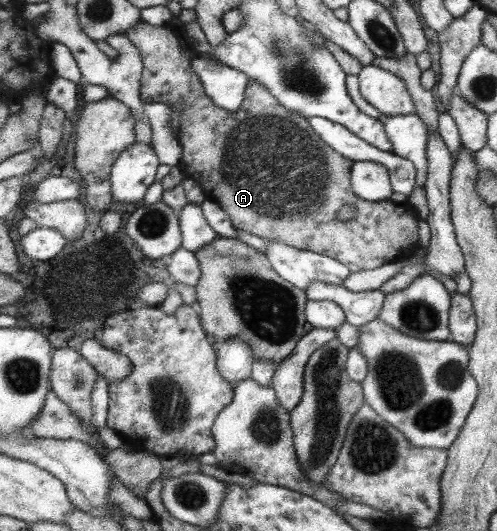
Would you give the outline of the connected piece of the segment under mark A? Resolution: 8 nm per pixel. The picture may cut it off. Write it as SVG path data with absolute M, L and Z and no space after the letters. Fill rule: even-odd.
M140 21L131 28L128 28L123 34L130 40L130 43L134 46L135 50L140 54L140 58L143 62L140 85L138 88L139 96L143 103L150 102L162 102L167 104L178 104L180 106L180 119L178 120L178 129L175 135L181 145L182 155L181 160L177 166L181 169L185 178L194 180L201 190L203 190L206 198L210 198L215 201L217 205L227 214L227 218L231 220L231 226L236 231L242 231L245 233L253 234L267 243L277 241L285 246L299 250L309 250L311 252L332 258L337 260L340 264L343 264L350 273L355 273L361 270L375 269L386 263L394 263L397 260L407 259L415 254L418 245L418 232L420 228L420 221L413 216L413 212L409 212L409 208L405 210L402 203L397 204L391 202L389 199L376 201L375 203L366 203L357 199L357 196L350 191L350 166L352 160L343 158L343 156L337 154L332 148L329 148L322 140L319 140L315 136L315 131L307 124L305 118L301 118L301 115L288 111L286 108L277 102L271 93L262 84L257 81L247 81L247 86L244 90L244 97L239 105L239 108L235 112L229 112L228 110L215 106L210 97L204 93L200 77L190 67L190 58L197 53L194 51L194 47L191 44L191 40L187 39L187 45L181 47L180 39L175 36L175 31L170 26L153 26L146 22ZM341 206L353 206L355 209L355 216L349 218L347 222L339 222L337 220L337 213Z

